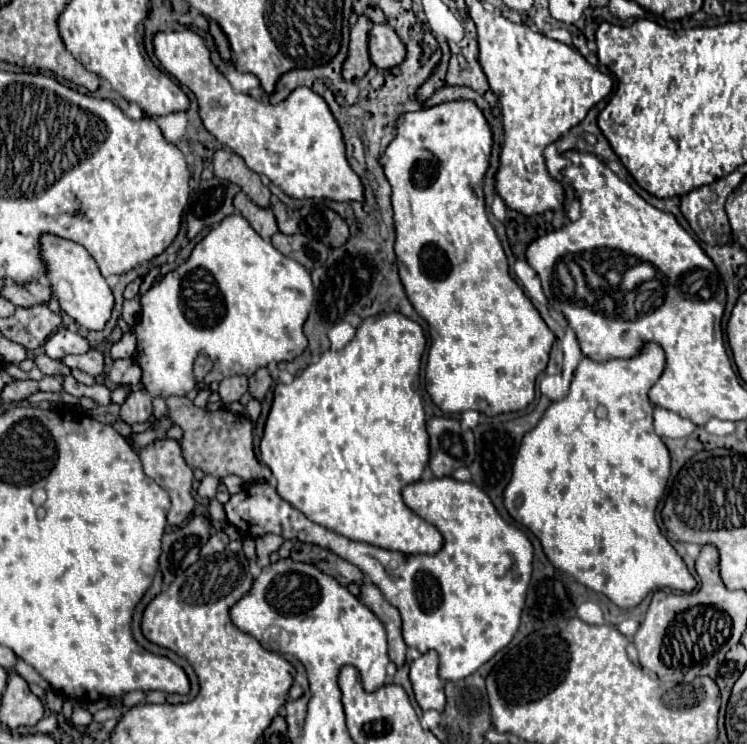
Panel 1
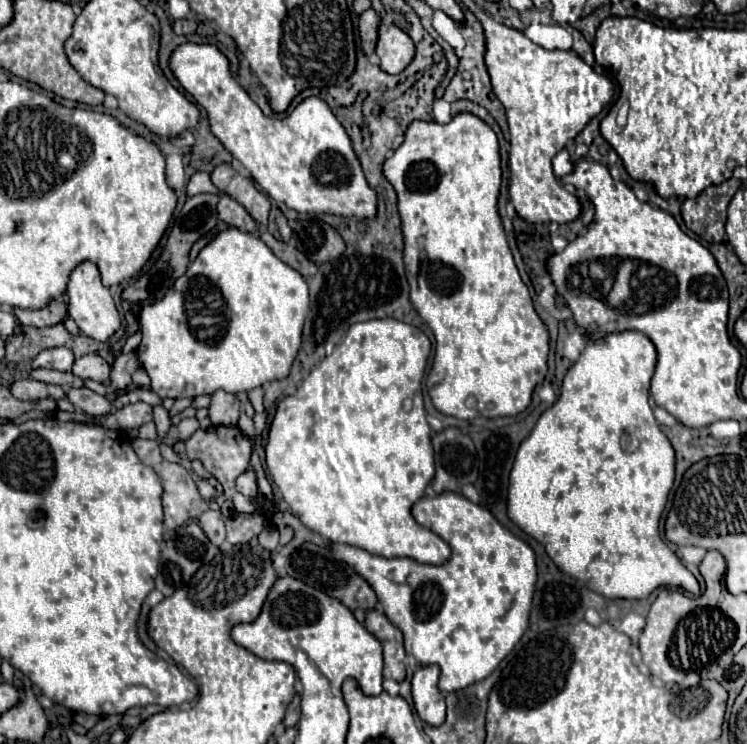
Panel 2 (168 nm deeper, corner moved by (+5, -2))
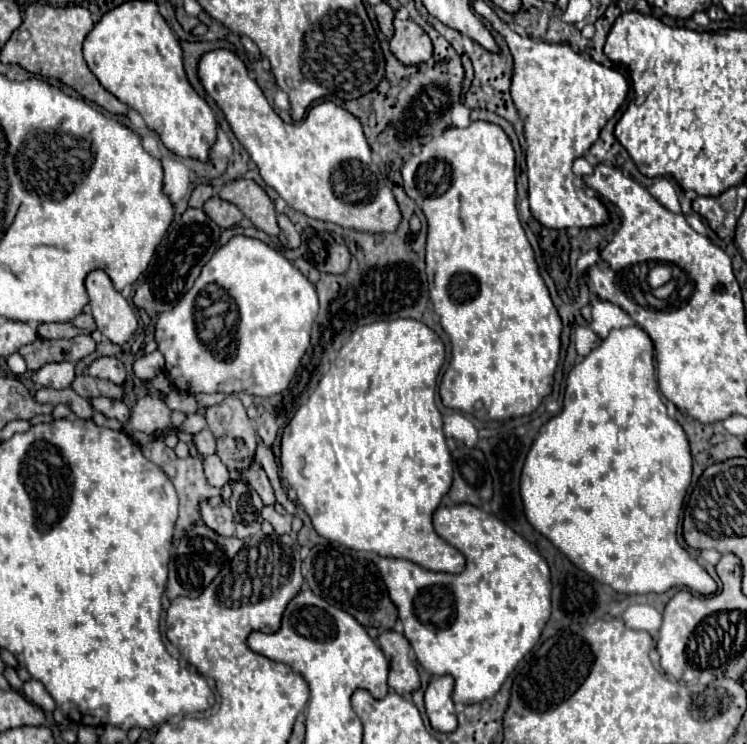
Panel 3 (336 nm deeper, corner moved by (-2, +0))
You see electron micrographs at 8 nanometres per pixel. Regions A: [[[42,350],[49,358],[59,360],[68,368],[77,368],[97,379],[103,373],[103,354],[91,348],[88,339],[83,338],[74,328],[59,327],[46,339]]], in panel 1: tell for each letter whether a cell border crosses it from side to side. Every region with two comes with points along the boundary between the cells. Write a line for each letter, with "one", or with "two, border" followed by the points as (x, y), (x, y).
A: two, border (91, 349), (83, 353), (67, 354), (61, 361)

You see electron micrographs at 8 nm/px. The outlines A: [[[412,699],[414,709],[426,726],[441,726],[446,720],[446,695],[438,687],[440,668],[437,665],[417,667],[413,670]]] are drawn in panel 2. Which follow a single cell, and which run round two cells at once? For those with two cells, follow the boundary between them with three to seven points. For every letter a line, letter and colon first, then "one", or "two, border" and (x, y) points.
A: one

